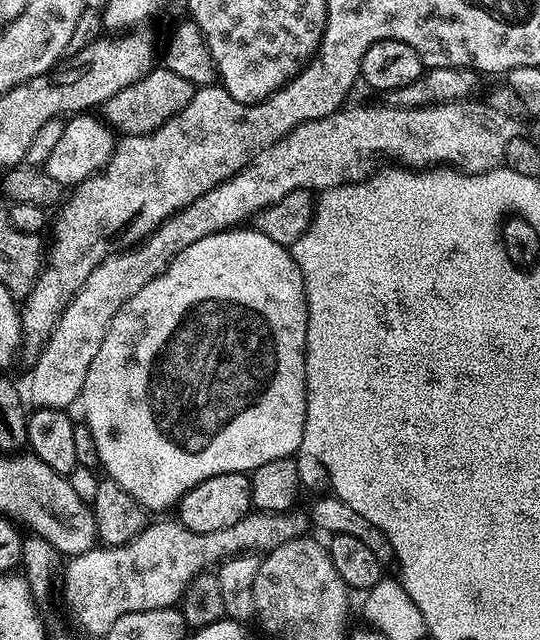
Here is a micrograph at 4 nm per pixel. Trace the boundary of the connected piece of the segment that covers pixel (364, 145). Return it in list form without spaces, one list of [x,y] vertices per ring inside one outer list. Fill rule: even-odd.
[[[455,101],[452,103],[434,103],[430,107],[350,107],[343,106],[342,110],[332,113],[328,117],[313,119],[301,123],[296,129],[289,131],[283,139],[277,139],[259,151],[243,171],[236,172],[230,179],[220,185],[208,189],[196,201],[192,201],[175,215],[169,215],[149,237],[143,239],[136,247],[124,251],[120,255],[110,255],[96,269],[92,269],[88,281],[72,297],[68,309],[64,309],[62,316],[56,321],[52,333],[46,338],[42,346],[42,354],[29,364],[30,372],[20,379],[23,388],[28,387],[32,404],[35,408],[56,408],[65,410],[68,405],[74,404],[81,396],[84,377],[88,373],[88,365],[92,365],[92,357],[100,351],[100,345],[110,328],[112,317],[116,317],[119,309],[127,303],[133,295],[140,293],[148,281],[152,281],[173,261],[174,257],[188,245],[196,245],[209,235],[217,231],[229,231],[237,228],[251,217],[263,211],[268,205],[280,201],[293,191],[309,191],[321,193],[329,191],[332,187],[343,187],[346,183],[359,183],[364,178],[362,163],[369,159],[390,159],[391,164],[401,165],[407,169],[429,169],[435,165],[449,165],[461,172],[480,174],[482,171],[492,170],[503,166],[505,150],[508,141],[521,136],[524,129],[506,111],[497,111],[489,102],[470,103],[471,101]]]

